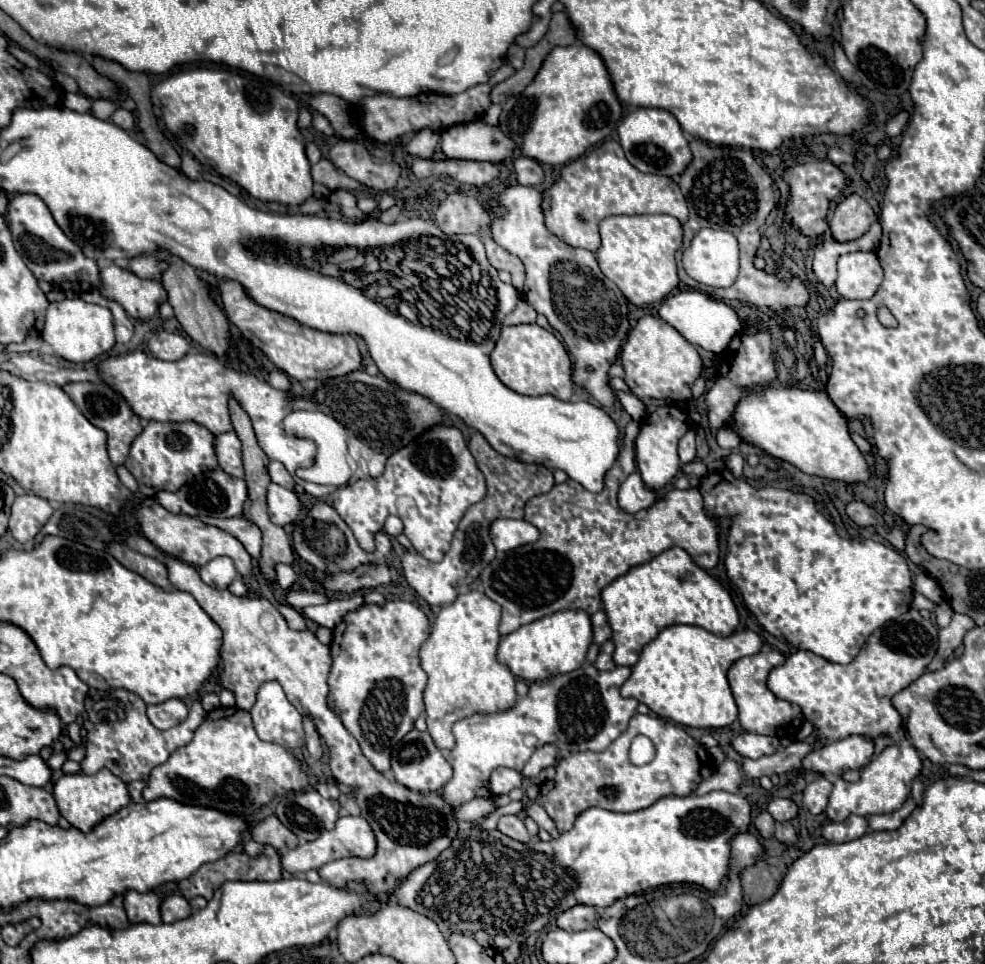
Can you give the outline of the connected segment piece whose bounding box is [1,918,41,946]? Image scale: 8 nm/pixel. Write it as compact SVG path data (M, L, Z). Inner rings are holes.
M31 918L27 922L23 922L23 924L17 924L17 926L9 924L9 926L1 929L2 938L9 946L17 946L29 932L37 930L39 926L41 926L39 918Z

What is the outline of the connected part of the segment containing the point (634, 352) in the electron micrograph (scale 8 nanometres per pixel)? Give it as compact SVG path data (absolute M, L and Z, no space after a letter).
M643 316L629 332L621 350L621 364L625 368L625 384L641 400L691 400L691 386L703 372L703 362L697 348L689 344L673 326L669 326L657 316Z

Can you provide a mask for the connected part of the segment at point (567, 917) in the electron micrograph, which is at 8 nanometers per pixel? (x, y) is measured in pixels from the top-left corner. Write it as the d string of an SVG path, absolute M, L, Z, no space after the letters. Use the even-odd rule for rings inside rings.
M583 904L569 908L557 916L557 928L561 930L585 930L593 926L593 922L595 922L595 908Z

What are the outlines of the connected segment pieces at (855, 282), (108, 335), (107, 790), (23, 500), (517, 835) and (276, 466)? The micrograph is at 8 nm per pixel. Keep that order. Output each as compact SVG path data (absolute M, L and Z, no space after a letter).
M853 252L845 254L837 262L837 292L847 300L865 300L871 298L881 280L883 268L875 252Z
M81 298L53 302L47 308L45 328L41 336L53 348L55 356L75 364L89 362L113 348L115 344L113 314L109 312L109 308L87 304Z
M107 768L99 770L93 776L87 774L65 774L55 782L55 790L53 796L57 800L59 812L61 816L75 828L79 828L81 832L89 832L93 826L97 826L101 820L105 820L105 816L111 816L113 812L119 812L121 808L125 808L131 798L127 792L127 784L113 776Z
M35 494L17 496L13 502L13 512L9 516L9 532L17 542L27 544L37 536L51 514L53 508L47 500Z
M501 816L497 828L499 828L499 832L503 832L505 836L509 836L513 840L519 840L525 844L531 840L531 836L529 836L529 832L519 816Z
M275 460L269 462L267 470L269 470L269 476L271 476L271 482L275 482L275 484L279 484L283 488L289 488L289 490L295 486L291 474L287 472L287 468L281 462L275 462Z

